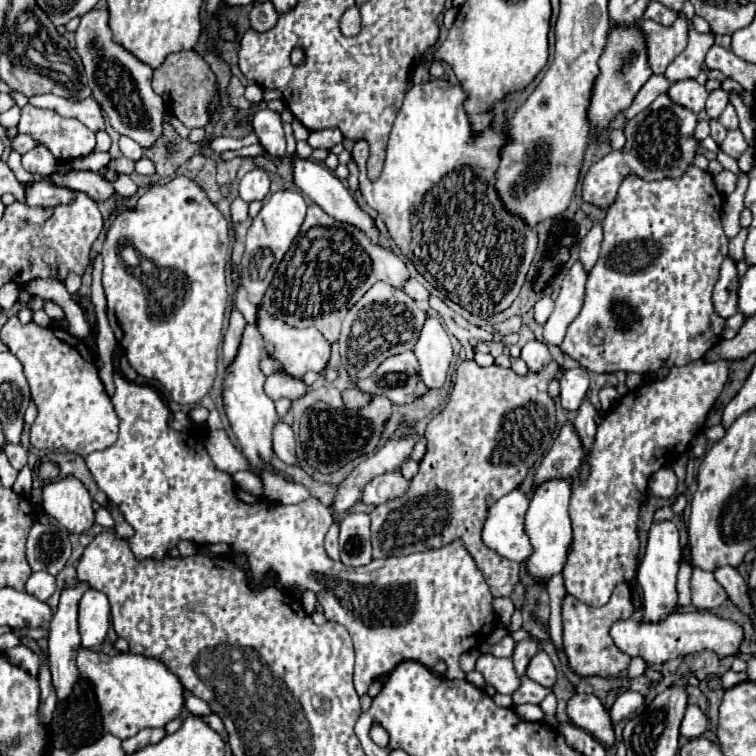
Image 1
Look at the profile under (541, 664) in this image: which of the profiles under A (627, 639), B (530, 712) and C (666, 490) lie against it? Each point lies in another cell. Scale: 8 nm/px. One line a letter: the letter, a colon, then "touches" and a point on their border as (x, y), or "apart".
A: apart
B: apart
C: apart

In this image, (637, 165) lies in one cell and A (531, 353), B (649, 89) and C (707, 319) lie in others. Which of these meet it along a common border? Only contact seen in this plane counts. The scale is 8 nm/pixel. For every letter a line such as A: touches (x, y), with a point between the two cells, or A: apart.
A: apart
B: touches (645, 107)
C: touches (647, 180)

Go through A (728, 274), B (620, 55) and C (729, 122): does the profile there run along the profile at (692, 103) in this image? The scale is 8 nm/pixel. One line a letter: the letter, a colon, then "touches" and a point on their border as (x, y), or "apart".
A: apart
B: apart
C: apart

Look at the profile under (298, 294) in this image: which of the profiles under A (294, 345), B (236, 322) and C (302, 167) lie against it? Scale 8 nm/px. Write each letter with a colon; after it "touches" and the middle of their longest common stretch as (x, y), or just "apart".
A: touches (298, 326)
B: apart
C: touches (345, 222)

